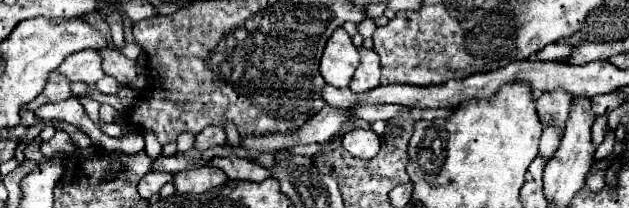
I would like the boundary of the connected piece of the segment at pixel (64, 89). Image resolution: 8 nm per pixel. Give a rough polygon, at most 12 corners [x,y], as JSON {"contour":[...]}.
{"contour":[[52,72],[44,92],[26,108],[35,111],[46,102],[70,98],[70,82]]}

